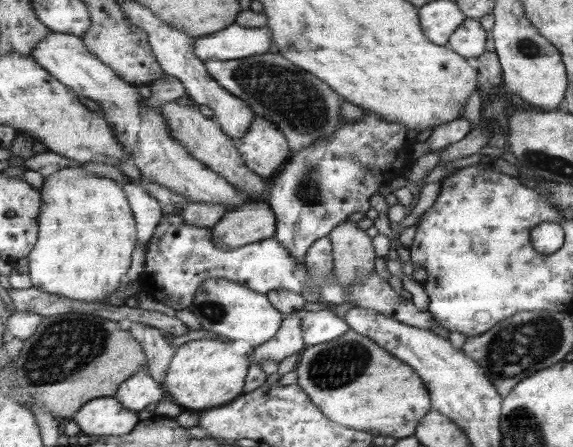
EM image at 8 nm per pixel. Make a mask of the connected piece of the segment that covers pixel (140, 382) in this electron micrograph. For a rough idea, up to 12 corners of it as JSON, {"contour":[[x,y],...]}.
{"contour":[[140,369],[119,385],[114,397],[139,412],[162,399],[162,385]]}

